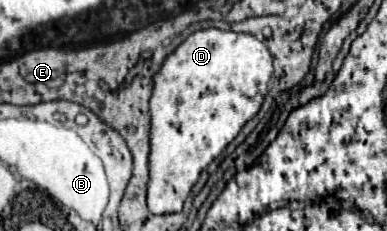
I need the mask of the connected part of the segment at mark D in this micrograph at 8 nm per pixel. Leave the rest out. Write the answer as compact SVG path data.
M199 30L167 56L161 70L155 74L149 110L151 180L146 202L153 214L181 212L199 174L259 112L271 76L273 64L267 46L251 34L231 30Z

